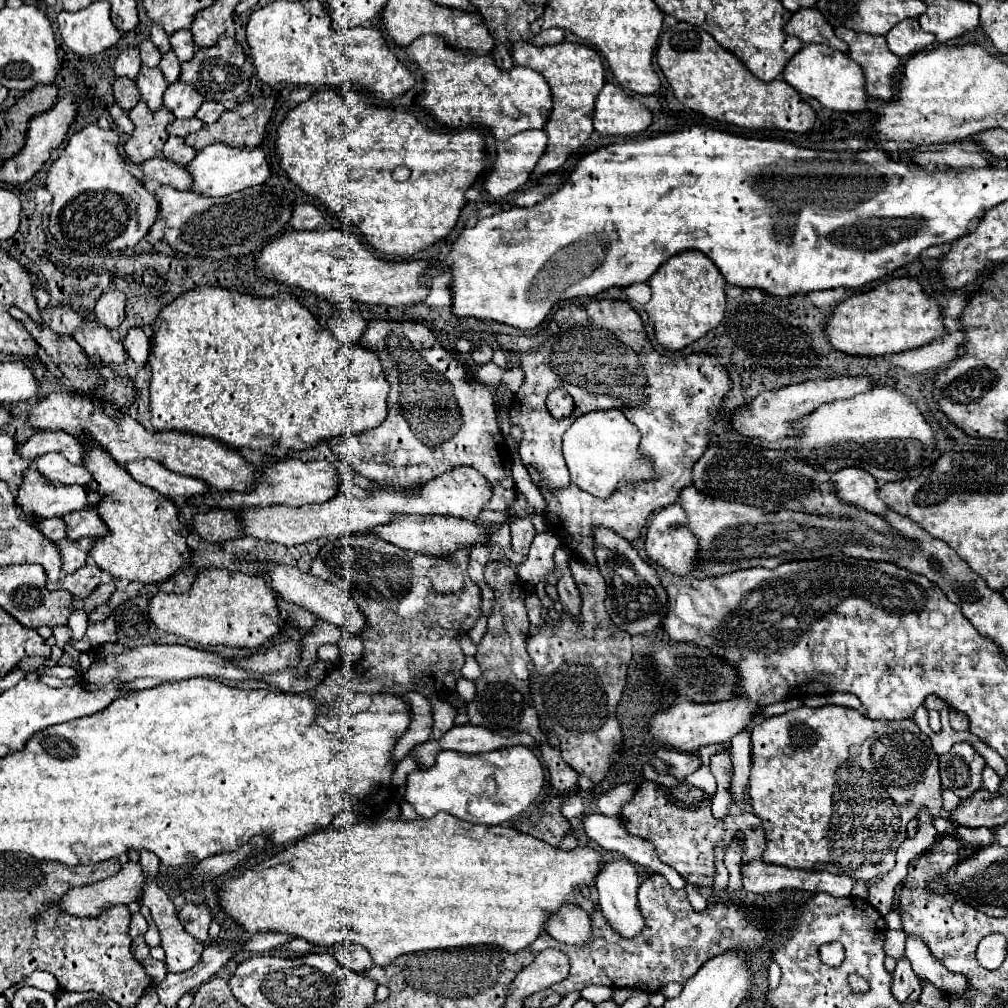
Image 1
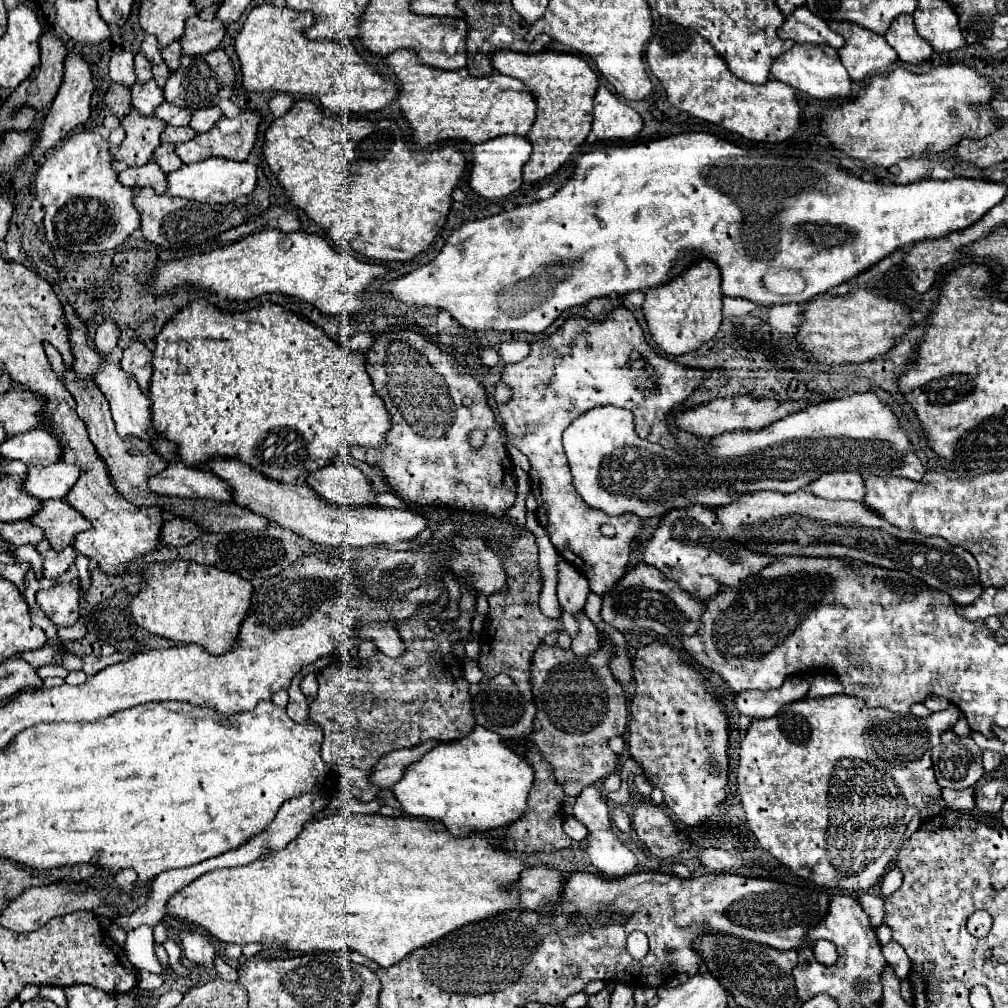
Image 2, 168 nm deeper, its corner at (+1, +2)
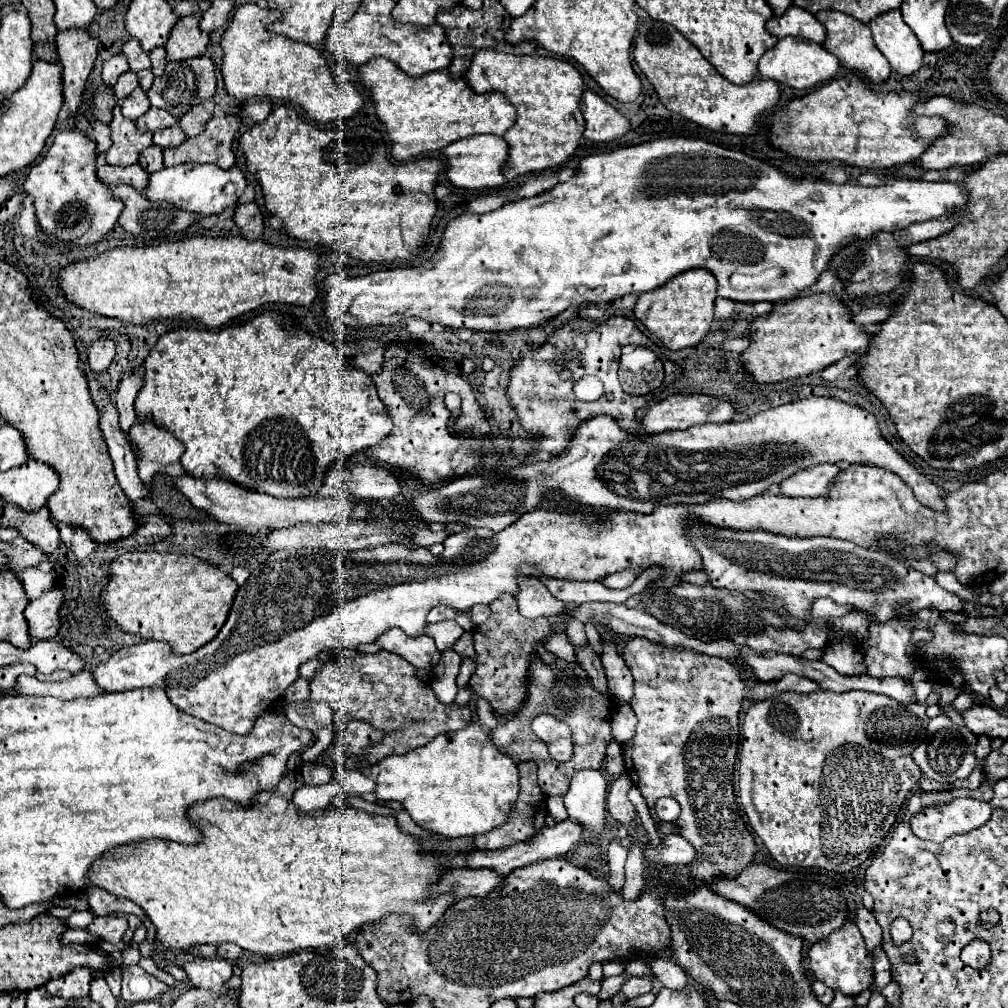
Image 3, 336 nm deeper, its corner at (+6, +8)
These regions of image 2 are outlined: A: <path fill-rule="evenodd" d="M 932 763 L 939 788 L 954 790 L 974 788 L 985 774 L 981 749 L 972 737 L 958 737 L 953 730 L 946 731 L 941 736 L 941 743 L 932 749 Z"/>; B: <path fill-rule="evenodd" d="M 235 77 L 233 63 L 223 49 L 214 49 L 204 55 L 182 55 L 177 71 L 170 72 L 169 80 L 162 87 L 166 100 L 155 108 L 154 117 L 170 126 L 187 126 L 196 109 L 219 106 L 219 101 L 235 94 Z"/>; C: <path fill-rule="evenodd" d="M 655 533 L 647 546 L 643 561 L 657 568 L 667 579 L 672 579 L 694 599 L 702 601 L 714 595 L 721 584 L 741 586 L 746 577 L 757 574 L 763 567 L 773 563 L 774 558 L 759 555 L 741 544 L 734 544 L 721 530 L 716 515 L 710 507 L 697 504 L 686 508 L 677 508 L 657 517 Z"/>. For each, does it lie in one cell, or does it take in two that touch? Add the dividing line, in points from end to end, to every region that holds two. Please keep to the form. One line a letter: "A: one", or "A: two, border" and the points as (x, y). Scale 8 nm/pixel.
A: one
B: two, border (165, 100), (182, 105), (191, 112)
C: one

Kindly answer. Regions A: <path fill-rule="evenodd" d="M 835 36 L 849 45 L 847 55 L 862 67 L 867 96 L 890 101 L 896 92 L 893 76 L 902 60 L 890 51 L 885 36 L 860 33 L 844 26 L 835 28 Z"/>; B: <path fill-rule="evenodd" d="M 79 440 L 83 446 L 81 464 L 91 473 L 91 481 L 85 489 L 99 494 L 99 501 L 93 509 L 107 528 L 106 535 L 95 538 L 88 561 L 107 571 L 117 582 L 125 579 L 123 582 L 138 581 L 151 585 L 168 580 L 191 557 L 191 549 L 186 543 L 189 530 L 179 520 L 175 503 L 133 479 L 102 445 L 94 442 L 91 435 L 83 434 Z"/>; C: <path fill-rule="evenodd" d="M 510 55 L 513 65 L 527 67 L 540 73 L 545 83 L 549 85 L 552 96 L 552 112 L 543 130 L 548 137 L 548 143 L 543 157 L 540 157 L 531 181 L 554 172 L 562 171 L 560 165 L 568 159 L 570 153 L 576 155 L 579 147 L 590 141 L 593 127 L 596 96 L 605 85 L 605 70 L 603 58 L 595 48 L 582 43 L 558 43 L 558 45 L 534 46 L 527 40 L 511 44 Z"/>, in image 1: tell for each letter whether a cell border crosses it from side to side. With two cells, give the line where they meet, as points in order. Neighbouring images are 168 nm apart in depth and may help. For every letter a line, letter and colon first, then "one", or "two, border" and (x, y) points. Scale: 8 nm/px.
A: one
B: one
C: one

